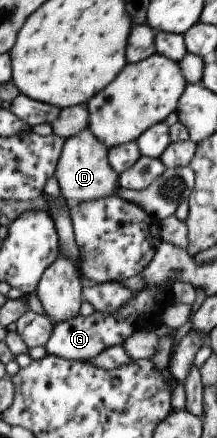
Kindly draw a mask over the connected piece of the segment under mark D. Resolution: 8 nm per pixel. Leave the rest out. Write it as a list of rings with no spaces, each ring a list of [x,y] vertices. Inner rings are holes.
[[[88,128],[65,139],[53,176],[61,191],[60,196],[70,205],[112,196],[117,188],[117,173],[109,166],[107,147]]]

